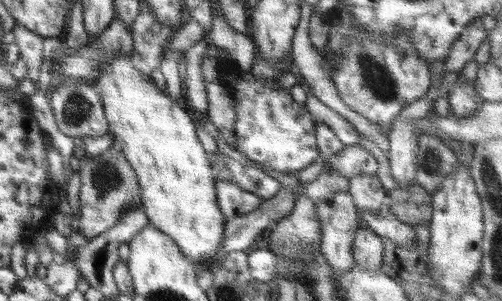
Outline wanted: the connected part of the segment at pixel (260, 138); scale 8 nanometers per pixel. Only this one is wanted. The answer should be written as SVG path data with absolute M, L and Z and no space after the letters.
M234 64L221 65L219 69L219 77L221 85L224 85L231 94L234 101L236 120L235 120L235 137L236 150L245 157L258 164L265 165L271 169L277 170L280 175L293 175L298 170L303 170L312 165L316 161L319 154L317 138L315 135L315 122L305 105L296 103L292 99L290 93L286 93L283 89L272 89L268 80L264 83L256 81L256 83L248 83L240 77L240 68Z

